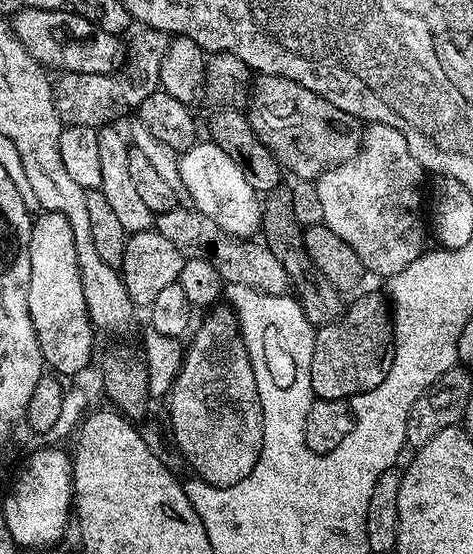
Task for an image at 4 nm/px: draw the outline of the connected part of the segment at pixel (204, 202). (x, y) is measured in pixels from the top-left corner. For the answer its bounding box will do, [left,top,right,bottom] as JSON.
[177,140,262,240]

